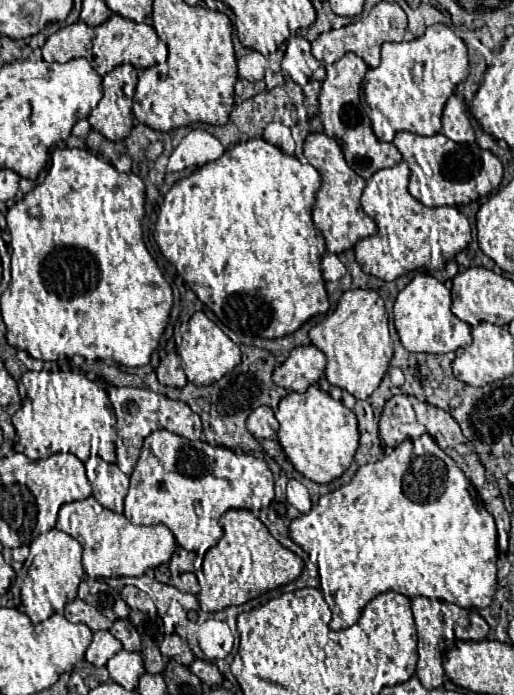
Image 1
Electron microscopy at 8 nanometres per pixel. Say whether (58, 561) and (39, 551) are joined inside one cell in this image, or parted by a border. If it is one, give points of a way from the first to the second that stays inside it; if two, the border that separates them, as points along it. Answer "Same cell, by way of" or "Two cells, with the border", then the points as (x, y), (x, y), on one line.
Same cell, by way of (48, 547)

